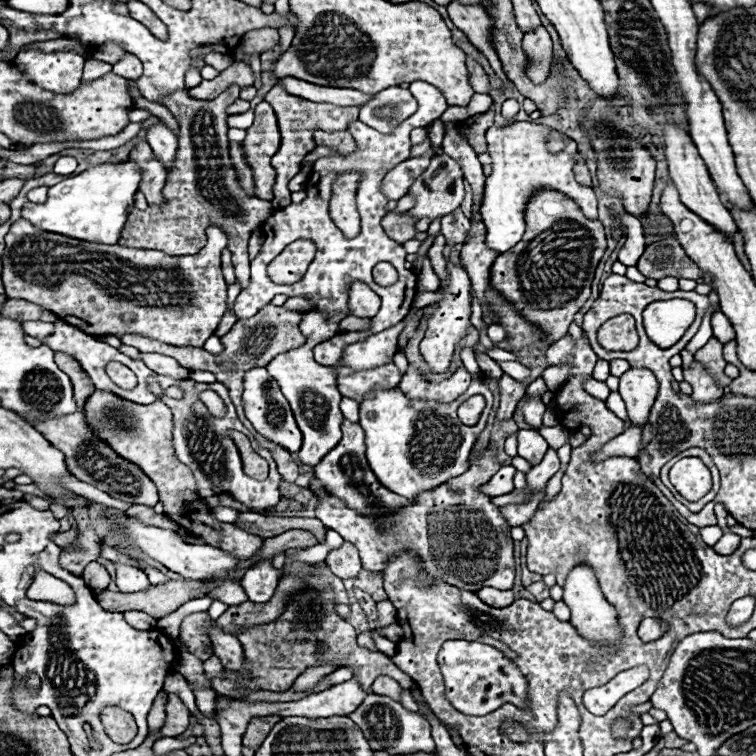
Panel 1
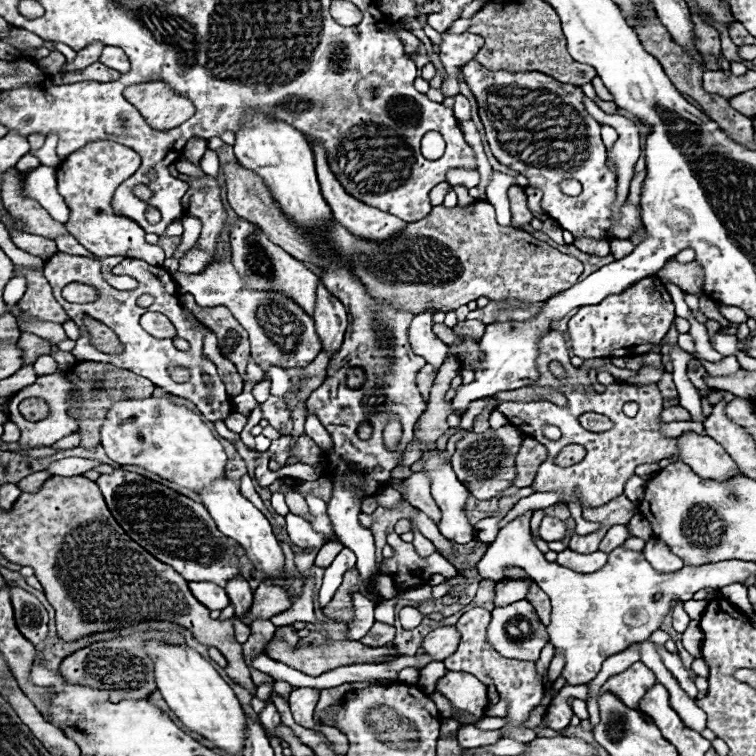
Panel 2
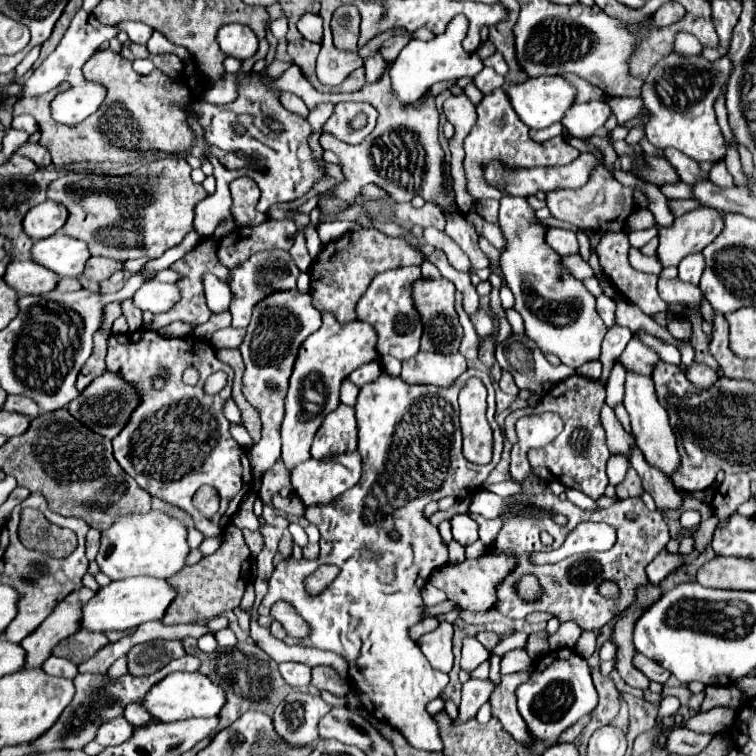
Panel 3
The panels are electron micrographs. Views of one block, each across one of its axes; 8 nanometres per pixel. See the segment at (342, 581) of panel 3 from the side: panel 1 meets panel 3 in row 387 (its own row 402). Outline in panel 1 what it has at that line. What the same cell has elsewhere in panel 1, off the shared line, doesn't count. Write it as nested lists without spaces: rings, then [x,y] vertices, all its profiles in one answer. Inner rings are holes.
[[[472,380],[468,392],[464,392],[464,396],[458,396],[452,404],[408,400],[400,388],[376,390],[368,394],[360,404],[360,426],[366,434],[368,464],[380,484],[384,484],[394,494],[412,500],[422,492],[438,488],[440,484],[468,470],[468,454],[478,434],[486,426],[490,410],[492,394],[486,384],[482,384],[482,380]],[[476,394],[482,394],[486,398],[486,408],[480,414],[478,424],[466,426],[458,420],[456,408],[466,398]]]

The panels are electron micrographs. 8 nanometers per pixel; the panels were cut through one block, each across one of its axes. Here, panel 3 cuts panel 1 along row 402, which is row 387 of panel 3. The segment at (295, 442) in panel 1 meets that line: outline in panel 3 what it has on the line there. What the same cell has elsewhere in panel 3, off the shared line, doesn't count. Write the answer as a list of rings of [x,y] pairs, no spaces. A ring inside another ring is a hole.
[[[298,290],[276,292],[254,306],[252,322],[240,350],[246,364],[242,392],[246,400],[260,410],[262,418],[262,440],[250,450],[250,464],[256,482],[260,482],[262,478],[260,472],[266,472],[280,458],[280,424],[284,418],[284,396],[288,390],[288,378],[292,374],[298,348],[312,332],[320,328],[320,324],[322,316],[312,306],[310,294],[300,294]]]

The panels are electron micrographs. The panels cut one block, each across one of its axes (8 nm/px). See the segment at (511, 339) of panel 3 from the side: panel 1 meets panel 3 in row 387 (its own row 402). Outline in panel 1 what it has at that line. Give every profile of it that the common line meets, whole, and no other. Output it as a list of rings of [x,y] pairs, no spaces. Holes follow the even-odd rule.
[[[522,398],[516,406],[516,410],[522,412],[522,418],[526,424],[534,426],[534,428],[540,428],[542,426],[542,416],[546,412],[546,404],[540,400],[540,398]]]

